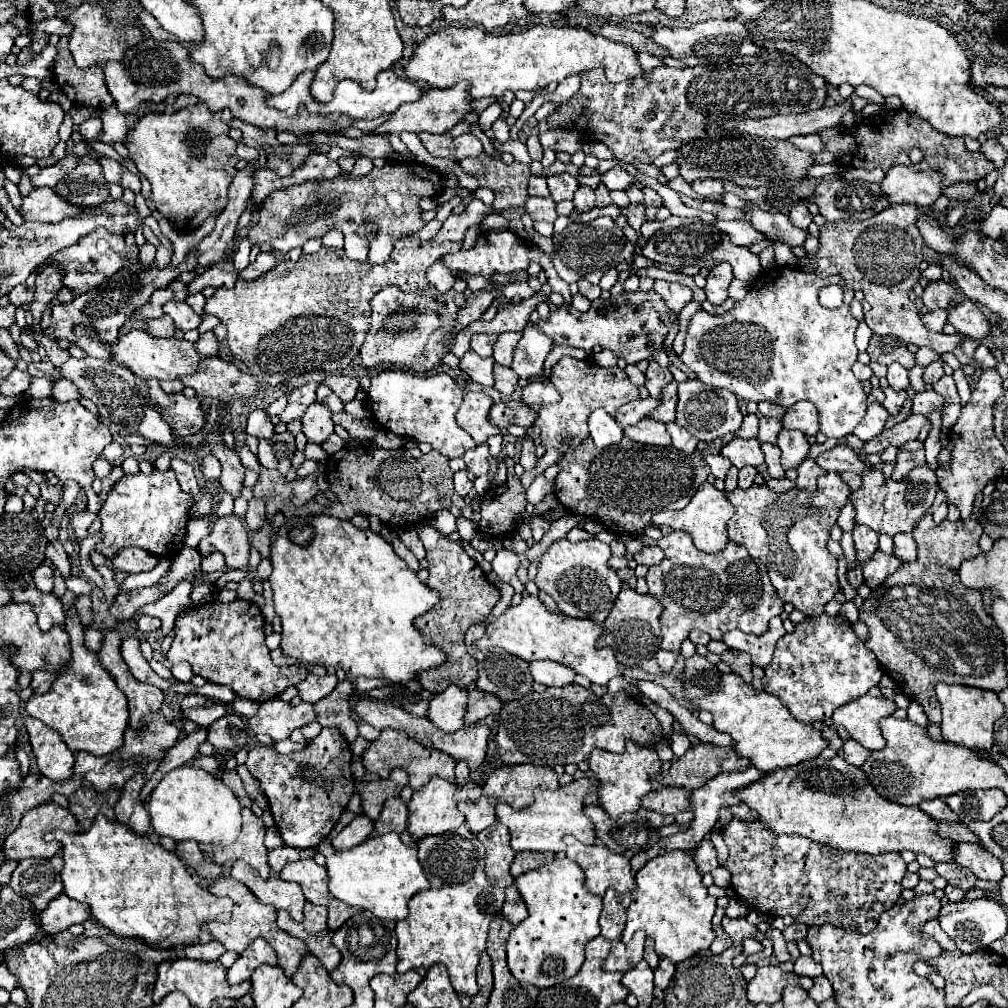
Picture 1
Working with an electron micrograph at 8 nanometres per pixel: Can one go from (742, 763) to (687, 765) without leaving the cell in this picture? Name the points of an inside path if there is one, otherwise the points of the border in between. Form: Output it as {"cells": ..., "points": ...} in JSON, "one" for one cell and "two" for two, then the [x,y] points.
{"cells":"one","points":[[715,752]]}

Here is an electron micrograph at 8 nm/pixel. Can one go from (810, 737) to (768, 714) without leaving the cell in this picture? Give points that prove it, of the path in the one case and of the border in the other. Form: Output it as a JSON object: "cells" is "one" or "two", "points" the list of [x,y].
{"cells":"one","points":[[787,734]]}

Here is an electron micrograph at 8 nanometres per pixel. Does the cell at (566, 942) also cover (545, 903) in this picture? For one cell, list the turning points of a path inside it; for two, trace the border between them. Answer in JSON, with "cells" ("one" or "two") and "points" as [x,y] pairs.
{"cells":"one","points":[[559,924]]}

